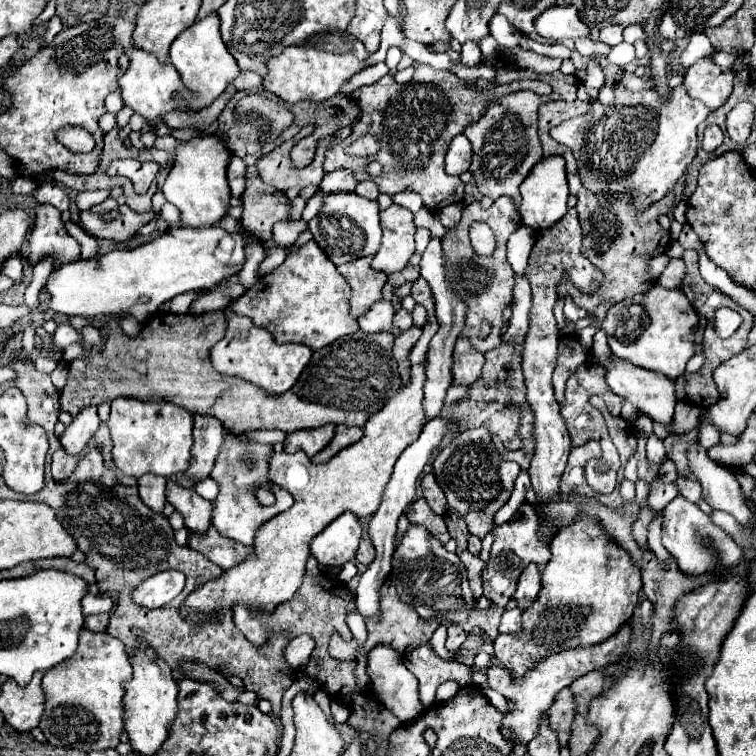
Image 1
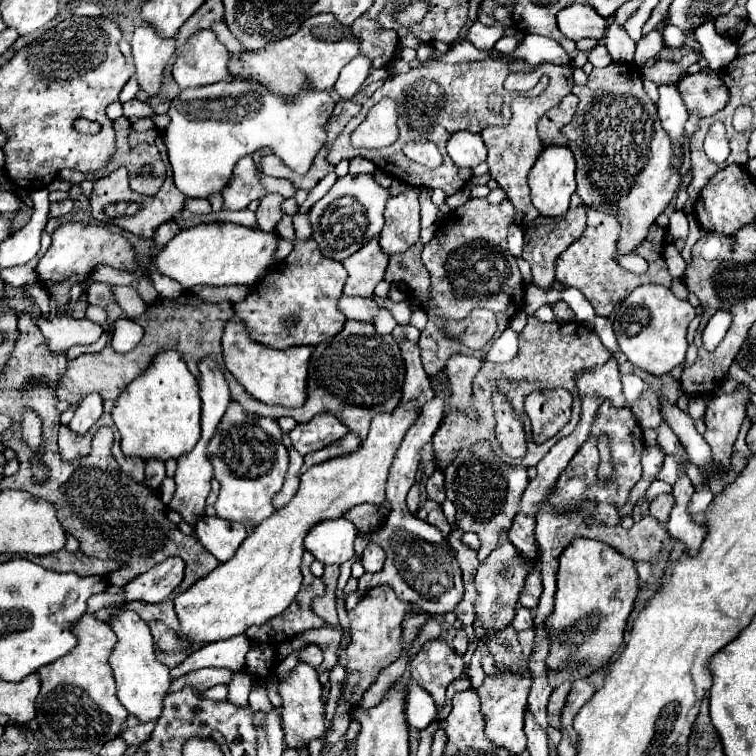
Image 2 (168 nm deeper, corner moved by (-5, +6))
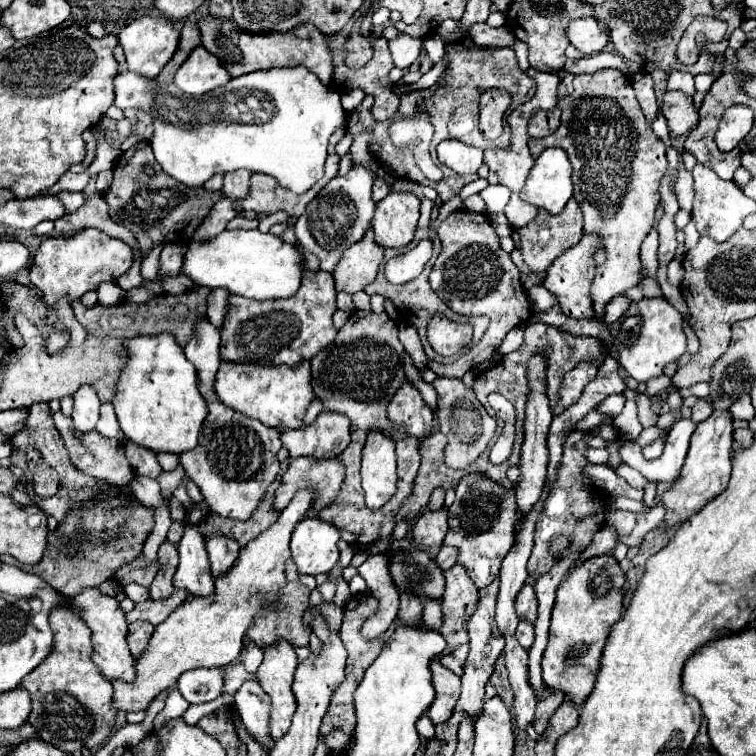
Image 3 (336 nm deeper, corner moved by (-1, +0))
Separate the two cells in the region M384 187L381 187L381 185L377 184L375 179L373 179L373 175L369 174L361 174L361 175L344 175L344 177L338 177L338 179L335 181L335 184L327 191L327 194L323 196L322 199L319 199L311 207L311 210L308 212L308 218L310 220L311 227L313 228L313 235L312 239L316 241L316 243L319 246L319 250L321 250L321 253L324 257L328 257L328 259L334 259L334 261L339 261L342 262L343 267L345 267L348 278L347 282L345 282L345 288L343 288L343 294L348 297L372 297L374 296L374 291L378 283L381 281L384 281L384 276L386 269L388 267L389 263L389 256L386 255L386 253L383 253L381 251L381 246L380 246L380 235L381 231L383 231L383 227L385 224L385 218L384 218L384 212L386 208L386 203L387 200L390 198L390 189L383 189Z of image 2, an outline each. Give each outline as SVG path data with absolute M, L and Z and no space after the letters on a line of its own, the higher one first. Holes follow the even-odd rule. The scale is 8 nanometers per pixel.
M347 174L344 177L338 177L335 184L327 191L327 194L311 207L311 210L308 212L308 218L313 228L312 239L316 241L324 257L342 262L347 257L350 257L350 255L353 255L353 253L359 251L360 247L367 245L374 237L380 238L385 224L384 212L386 203L390 198L390 189L383 188L376 183L373 175Z
M374 237L359 251L342 261L348 278L343 294L348 297L372 297L378 283L384 281L389 256L381 251L380 238Z

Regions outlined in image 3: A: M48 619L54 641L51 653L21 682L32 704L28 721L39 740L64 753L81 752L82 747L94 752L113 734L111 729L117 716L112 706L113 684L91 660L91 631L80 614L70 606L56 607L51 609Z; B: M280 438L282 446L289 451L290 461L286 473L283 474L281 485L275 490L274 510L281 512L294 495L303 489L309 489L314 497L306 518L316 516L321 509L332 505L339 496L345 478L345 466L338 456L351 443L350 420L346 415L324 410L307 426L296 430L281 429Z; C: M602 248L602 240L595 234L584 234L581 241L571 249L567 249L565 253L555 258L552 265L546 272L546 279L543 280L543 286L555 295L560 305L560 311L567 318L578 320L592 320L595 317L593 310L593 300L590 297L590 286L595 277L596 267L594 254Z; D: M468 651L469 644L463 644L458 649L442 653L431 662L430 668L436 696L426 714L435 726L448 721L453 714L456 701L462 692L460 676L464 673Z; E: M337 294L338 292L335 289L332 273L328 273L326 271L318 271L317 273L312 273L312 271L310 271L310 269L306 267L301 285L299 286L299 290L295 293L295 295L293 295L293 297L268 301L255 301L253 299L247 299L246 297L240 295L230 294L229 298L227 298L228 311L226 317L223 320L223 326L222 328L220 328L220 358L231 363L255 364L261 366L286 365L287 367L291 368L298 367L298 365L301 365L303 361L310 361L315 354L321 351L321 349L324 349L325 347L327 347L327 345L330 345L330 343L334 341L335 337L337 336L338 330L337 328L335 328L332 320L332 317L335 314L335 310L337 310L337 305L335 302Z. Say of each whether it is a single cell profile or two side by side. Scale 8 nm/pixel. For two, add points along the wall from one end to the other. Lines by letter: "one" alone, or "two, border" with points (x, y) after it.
A: one
B: two, border (337, 458), (316, 459), (298, 456), (290, 459)
C: one
D: two, border (437, 659), (448, 668), (459, 676)
E: one

